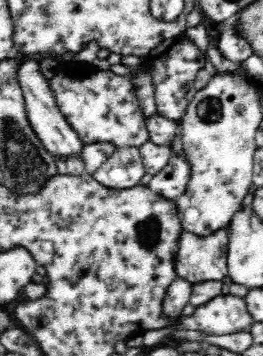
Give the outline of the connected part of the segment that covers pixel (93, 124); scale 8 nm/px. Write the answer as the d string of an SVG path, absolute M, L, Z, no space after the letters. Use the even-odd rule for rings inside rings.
M76 69L56 73L50 80L55 90L60 113L83 144L110 143L117 148L141 147L150 141L146 117L131 83L108 71L79 73Z

